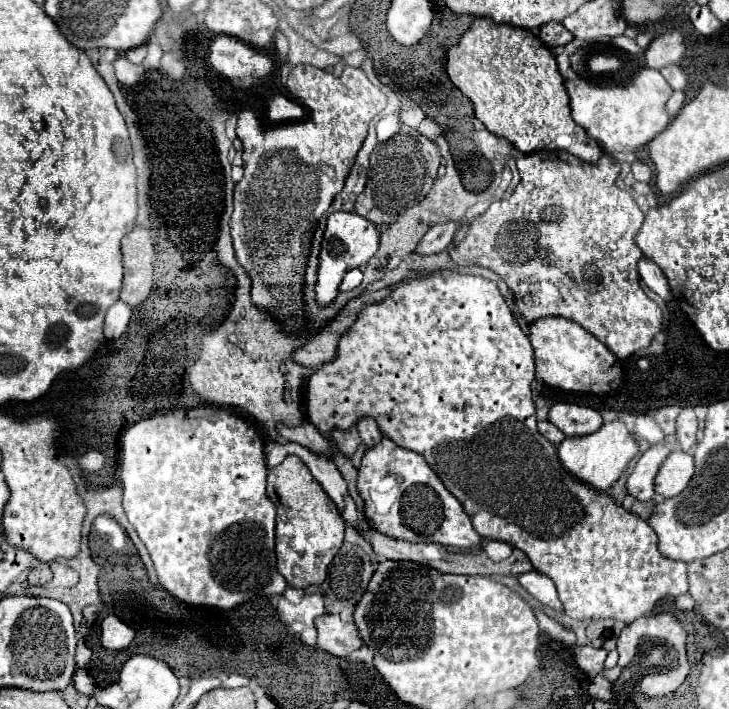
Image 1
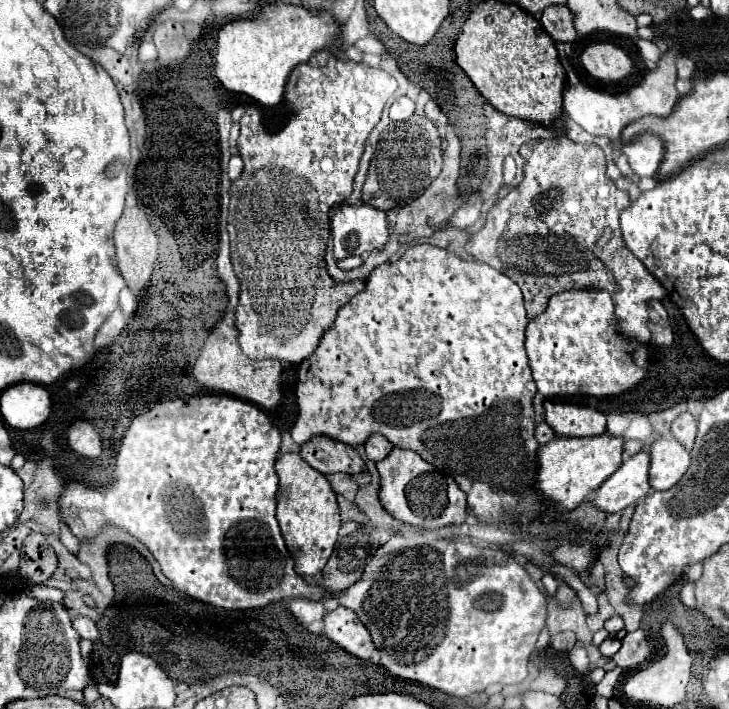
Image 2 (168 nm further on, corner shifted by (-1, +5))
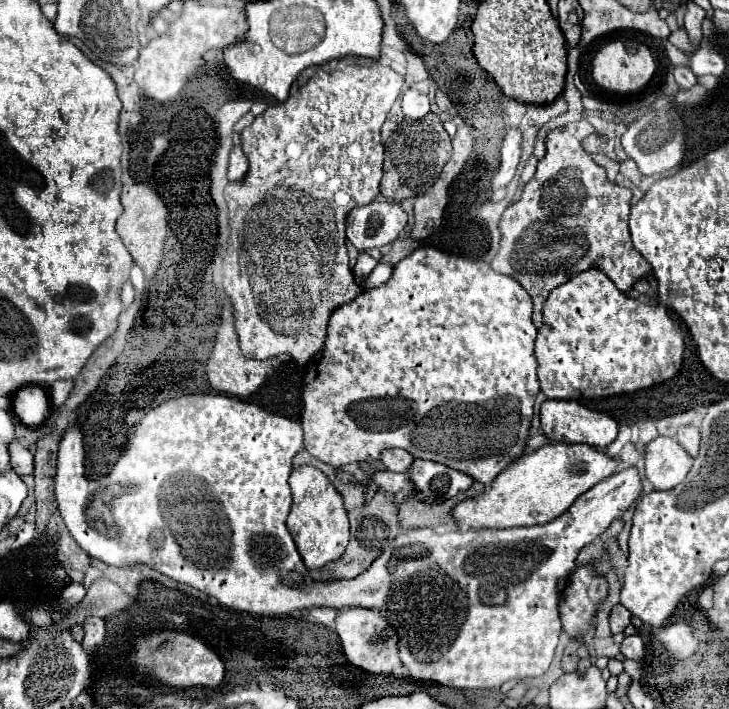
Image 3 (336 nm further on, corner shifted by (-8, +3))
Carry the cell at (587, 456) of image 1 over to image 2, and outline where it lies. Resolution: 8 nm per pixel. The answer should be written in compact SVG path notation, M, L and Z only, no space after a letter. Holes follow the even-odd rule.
M608 431L598 437L556 437L538 451L540 471L536 489L556 505L556 511L572 511L620 467L622 451L624 439Z

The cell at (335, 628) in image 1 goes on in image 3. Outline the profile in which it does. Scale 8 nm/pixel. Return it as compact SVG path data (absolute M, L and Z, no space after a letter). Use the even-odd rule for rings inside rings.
M349 607L343 609L337 619L337 633L341 637L343 653L361 671L373 673L373 675L393 675L401 667L399 659L399 637L397 631L377 613L377 609L365 609L365 607Z

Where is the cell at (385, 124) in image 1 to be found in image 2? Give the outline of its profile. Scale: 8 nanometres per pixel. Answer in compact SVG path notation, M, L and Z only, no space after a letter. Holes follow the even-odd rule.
M403 96L403 100L399 103L394 103L390 107L390 119L392 121L406 121L408 120L415 111L415 104L407 96Z

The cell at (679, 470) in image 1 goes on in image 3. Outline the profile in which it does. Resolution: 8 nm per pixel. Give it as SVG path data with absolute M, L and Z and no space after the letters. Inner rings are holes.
M657 437L645 447L645 477L655 489L673 489L689 473L693 459L671 437Z

